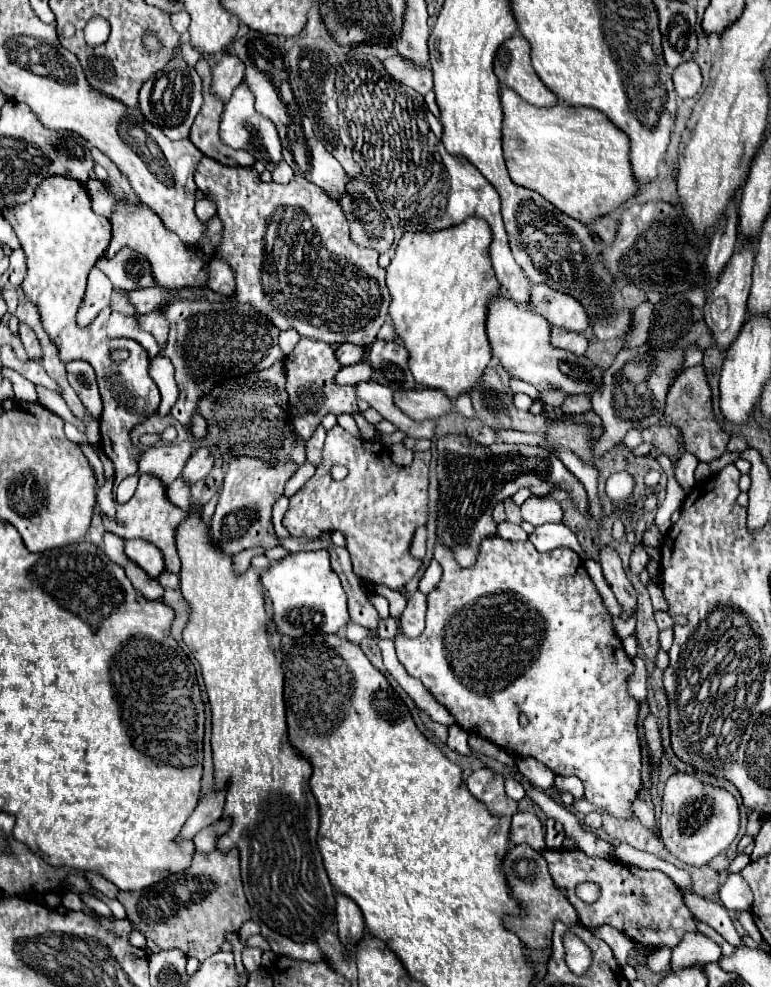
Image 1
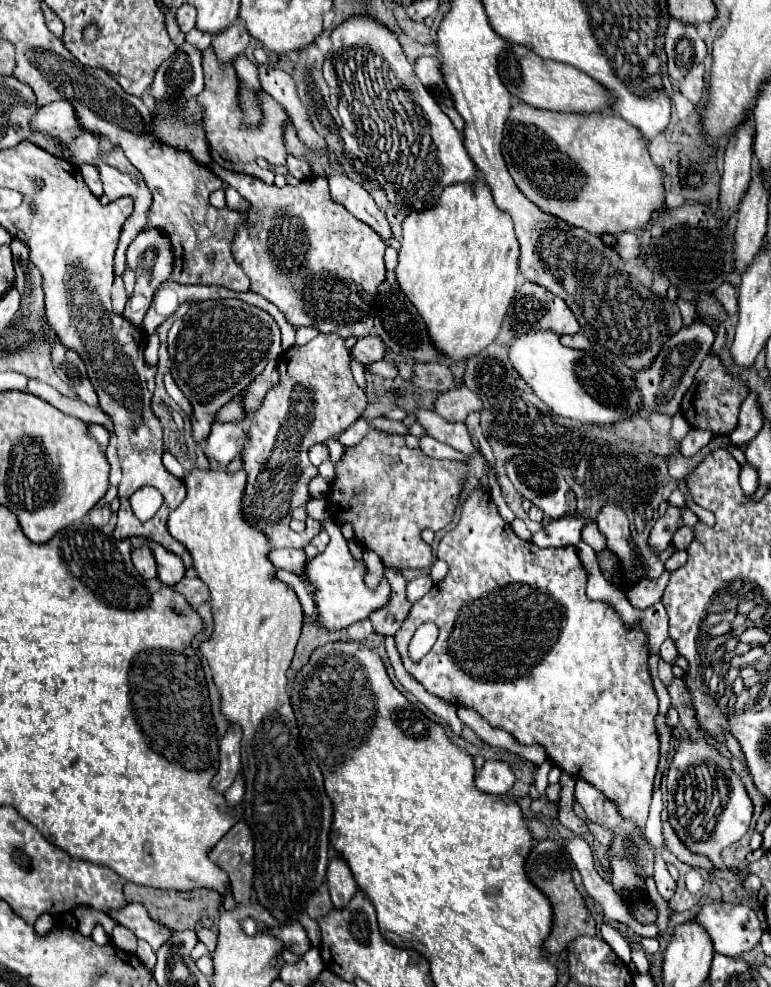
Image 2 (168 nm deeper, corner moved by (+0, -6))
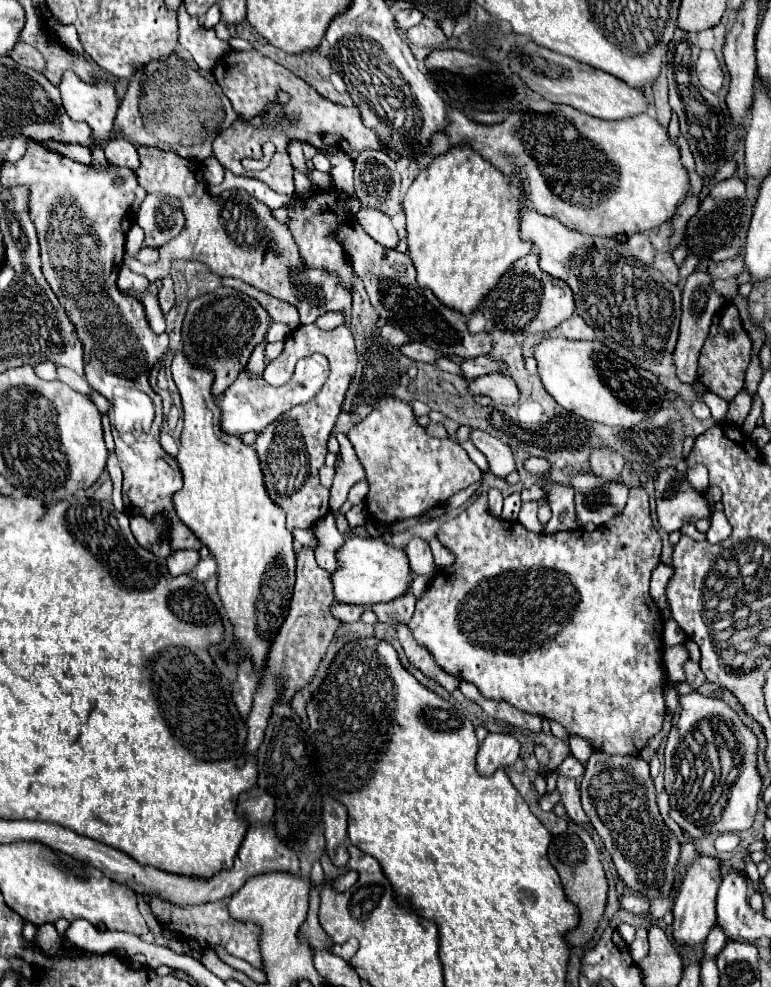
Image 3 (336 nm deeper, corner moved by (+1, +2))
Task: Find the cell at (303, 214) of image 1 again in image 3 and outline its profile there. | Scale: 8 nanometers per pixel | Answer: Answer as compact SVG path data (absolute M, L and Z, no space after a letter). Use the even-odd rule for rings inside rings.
M321 152L329 162L331 162L331 172L329 172L329 188L325 190L315 190L311 196L301 198L299 194L293 196L293 202L289 206L285 206L285 210L289 212L287 218L287 228L299 248L299 256L303 260L305 266L309 268L319 268L323 272L329 274L337 274L341 280L341 286L345 286L349 292L353 292L353 280L355 270L349 262L349 256L345 252L345 248L341 246L341 242L337 240L337 232L349 224L351 220L351 210L345 204L345 198L355 198L353 192L353 160L349 160L349 156L345 156L345 152Z

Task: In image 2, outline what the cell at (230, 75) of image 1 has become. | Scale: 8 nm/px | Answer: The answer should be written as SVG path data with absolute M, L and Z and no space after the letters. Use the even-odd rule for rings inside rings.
M238 18L232 26L222 30L220 34L212 36L212 46L216 50L218 60L222 64L226 64L226 62L234 62L234 58L238 54L244 54L248 40L250 40L250 34L248 34L244 22Z

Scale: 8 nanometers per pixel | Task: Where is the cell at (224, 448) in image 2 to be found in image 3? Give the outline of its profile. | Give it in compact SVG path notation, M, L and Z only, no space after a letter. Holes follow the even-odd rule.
M313 354L309 358L309 368L301 368L301 378L291 378L285 388L273 388L263 382L261 376L251 378L247 372L241 372L241 376L223 392L219 398L219 410L221 410L221 430L229 436L243 436L247 432L261 432L265 426L269 426L279 414L291 410L297 404L309 402L319 388L329 378L329 364L321 354Z

